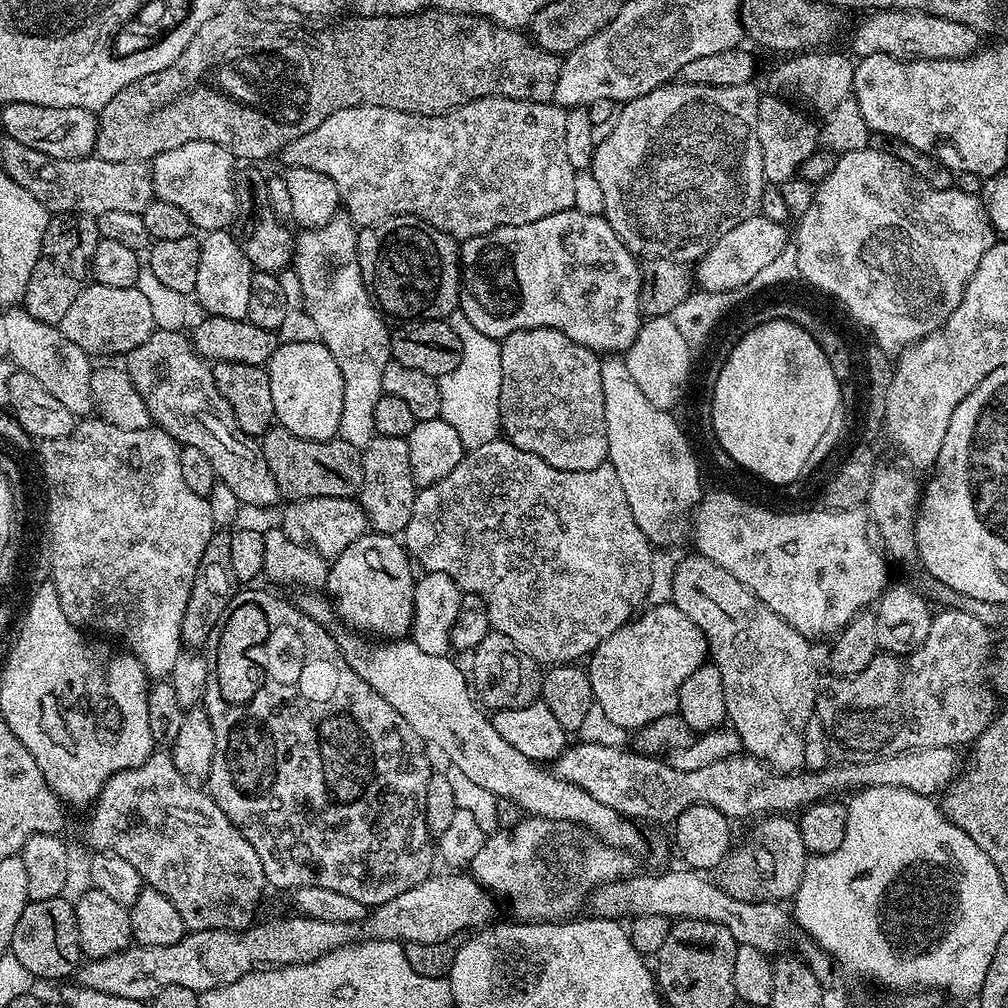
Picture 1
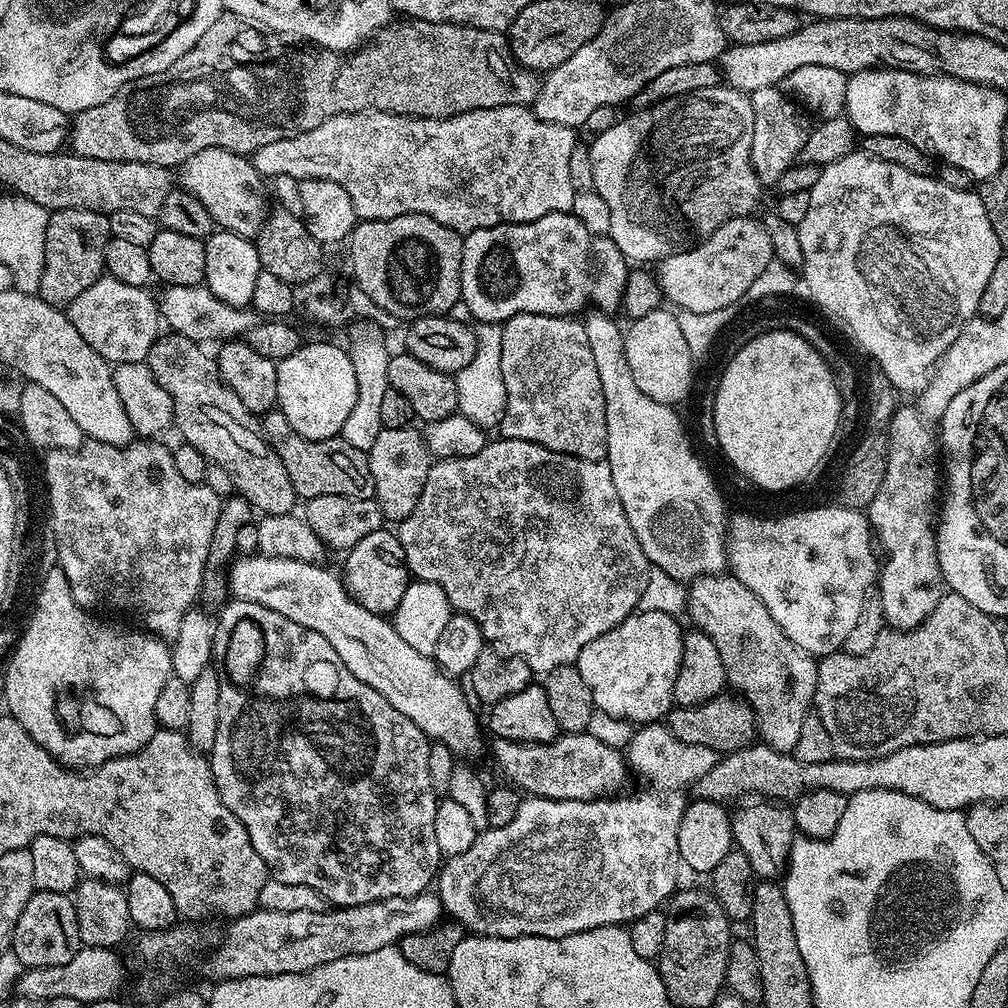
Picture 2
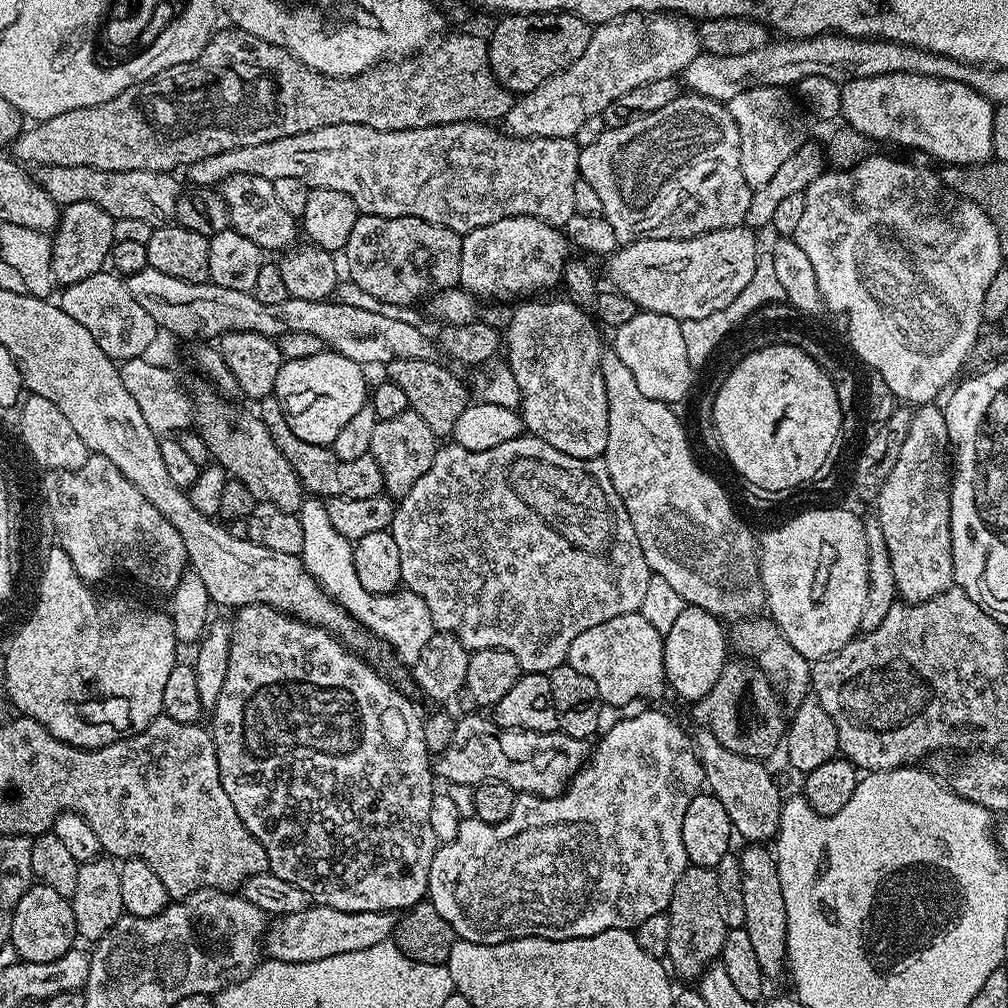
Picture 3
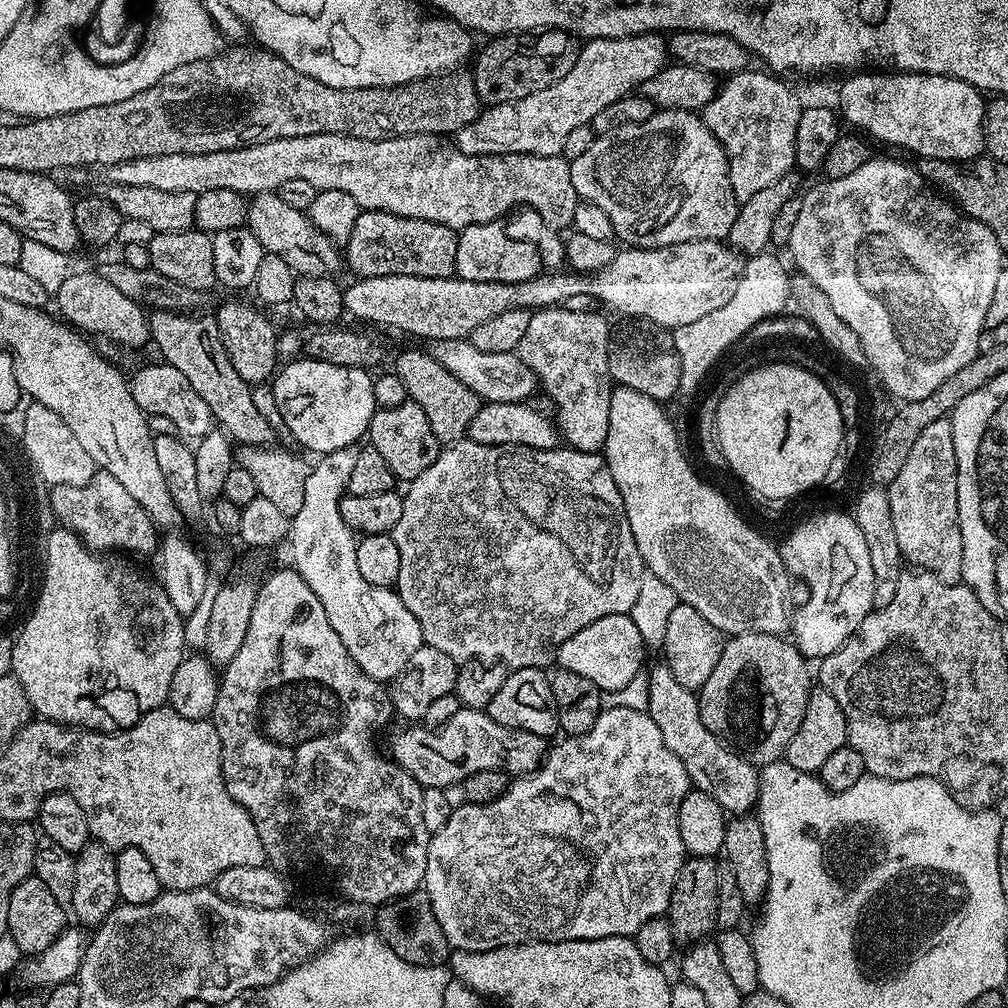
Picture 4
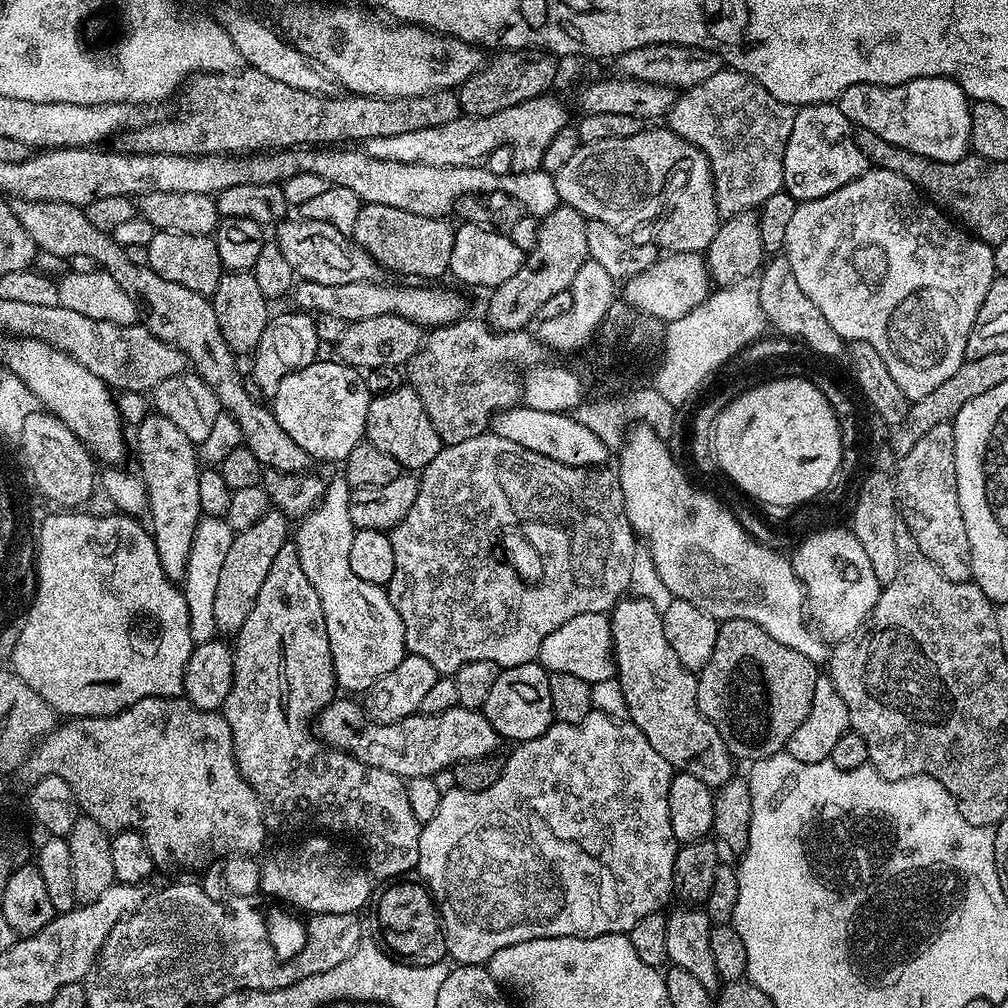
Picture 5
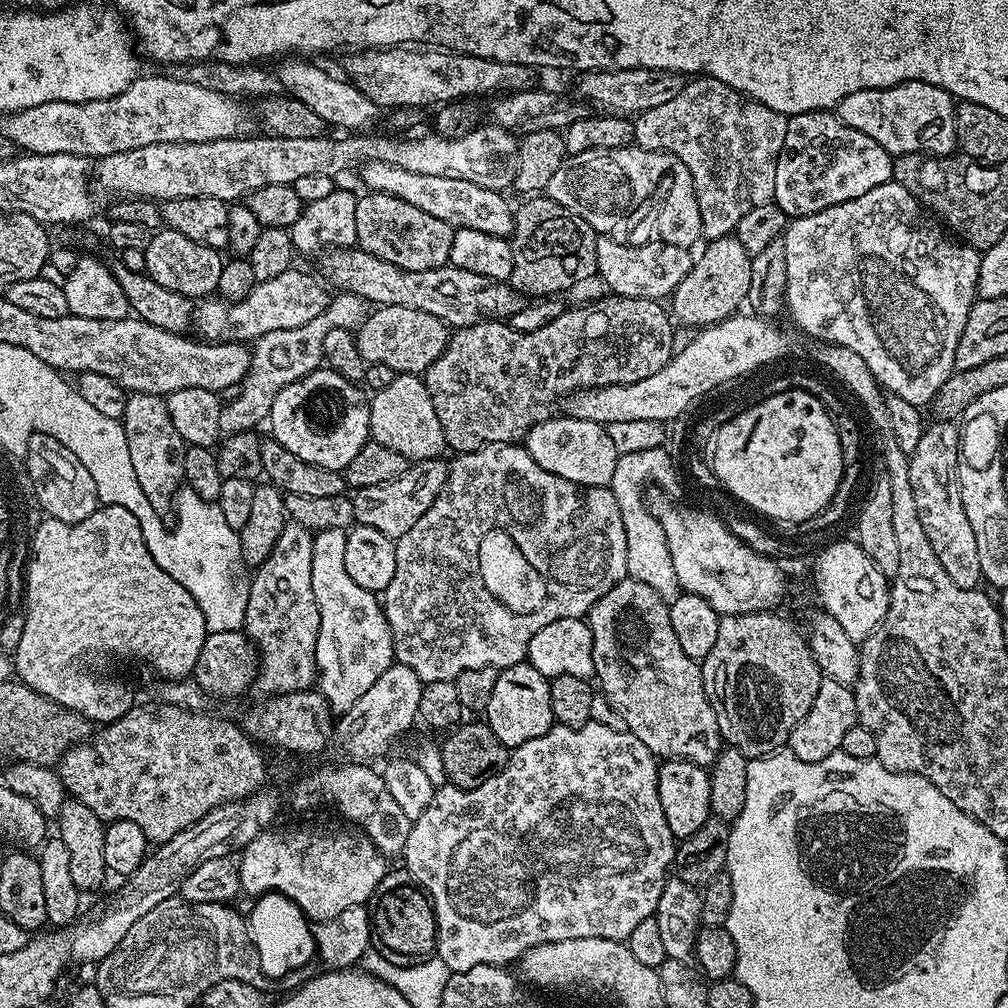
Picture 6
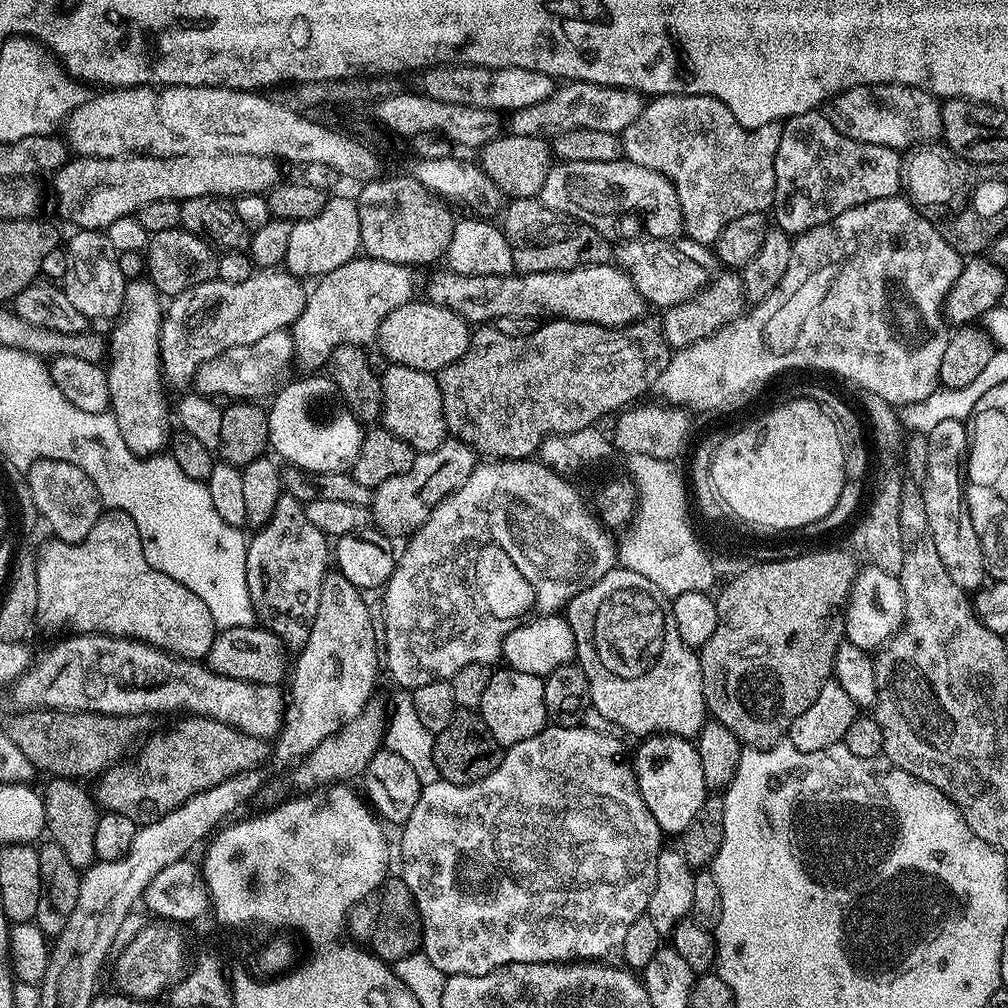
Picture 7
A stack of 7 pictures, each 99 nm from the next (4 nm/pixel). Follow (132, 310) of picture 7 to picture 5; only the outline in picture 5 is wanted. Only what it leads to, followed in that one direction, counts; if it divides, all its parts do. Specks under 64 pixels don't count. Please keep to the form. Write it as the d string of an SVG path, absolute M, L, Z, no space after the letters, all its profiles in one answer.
M149 414L141 424L134 428L136 434L136 460L140 463L138 475L144 481L144 488L148 491L148 512L156 515L164 523L164 532L158 530L152 532L152 540L158 550L158 562L162 562L162 570L174 582L184 580L188 569L190 550L194 542L196 526L202 519L200 503L198 502L198 478L200 477L201 463L198 459L197 445L192 443L170 418L159 414Z

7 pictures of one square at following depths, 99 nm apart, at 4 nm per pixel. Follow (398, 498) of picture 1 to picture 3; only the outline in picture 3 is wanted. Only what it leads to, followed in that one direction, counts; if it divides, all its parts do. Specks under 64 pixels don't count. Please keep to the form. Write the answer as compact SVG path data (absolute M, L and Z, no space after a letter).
M411 410L398 414L398 418L377 420L374 426L374 438L370 438L370 455L378 462L378 470L382 470L384 492L393 498L410 494L414 490L414 482L430 470L430 462L434 462L434 454L438 447L438 437Z

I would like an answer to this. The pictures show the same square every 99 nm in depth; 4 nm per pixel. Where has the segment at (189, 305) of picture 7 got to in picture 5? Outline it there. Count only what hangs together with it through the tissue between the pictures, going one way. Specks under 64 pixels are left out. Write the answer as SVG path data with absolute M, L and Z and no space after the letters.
M305 280L295 285L295 307L309 314L333 316L346 322L362 318L378 318L392 313L423 328L452 324L465 315L466 302L458 293L436 288L440 286L413 285L386 286L384 282L348 282L346 286L322 286L318 282Z

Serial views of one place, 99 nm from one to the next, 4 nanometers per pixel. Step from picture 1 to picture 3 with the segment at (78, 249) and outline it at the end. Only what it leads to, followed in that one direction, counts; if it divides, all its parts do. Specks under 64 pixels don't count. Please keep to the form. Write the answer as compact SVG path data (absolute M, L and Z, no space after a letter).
M74 202L63 205L60 220L56 223L56 231L51 233L52 273L57 285L67 286L74 282L82 282L82 278L90 278L90 274L101 271L109 263L112 254L114 226L116 221L102 206L94 206L94 202Z

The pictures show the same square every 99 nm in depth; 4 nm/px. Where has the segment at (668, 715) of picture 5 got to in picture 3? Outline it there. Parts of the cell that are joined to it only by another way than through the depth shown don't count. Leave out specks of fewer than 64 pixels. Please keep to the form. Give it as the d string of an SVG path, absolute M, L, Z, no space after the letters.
M700 730L694 736L696 756L704 771L706 788L711 795L722 802L726 814L730 814L730 822L735 835L744 839L744 842L768 842L776 835L780 825L780 805L782 795L780 788L772 781L768 773L767 763L751 760L749 756L738 754L734 750L726 750L714 738L714 734Z

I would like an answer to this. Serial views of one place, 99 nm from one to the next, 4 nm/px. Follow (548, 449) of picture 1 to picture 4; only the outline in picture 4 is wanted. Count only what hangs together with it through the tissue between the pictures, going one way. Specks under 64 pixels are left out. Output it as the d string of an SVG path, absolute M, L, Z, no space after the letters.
M563 306L541 308L532 312L530 326L526 326L526 334L522 334L522 342L518 355L537 378L539 387L548 391L552 404L556 407L555 423L558 432L564 436L571 447L579 452L600 452L610 426L610 398L614 381L607 364L610 325L600 317L599 311L575 312Z

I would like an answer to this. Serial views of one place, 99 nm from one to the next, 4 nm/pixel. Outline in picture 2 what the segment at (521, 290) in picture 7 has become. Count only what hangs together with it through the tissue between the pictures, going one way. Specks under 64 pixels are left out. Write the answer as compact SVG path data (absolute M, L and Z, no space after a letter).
M221 148L200 150L185 164L179 165L178 180L184 191L198 198L202 206L206 206L206 211L217 229L254 238L270 215L270 196L266 191L265 177L254 170L248 156L239 156L236 152Z

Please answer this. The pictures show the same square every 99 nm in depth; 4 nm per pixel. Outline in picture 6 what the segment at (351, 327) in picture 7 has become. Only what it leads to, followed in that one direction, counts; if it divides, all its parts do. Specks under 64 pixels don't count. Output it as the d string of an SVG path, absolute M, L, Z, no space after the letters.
M337 291L329 299L328 308L314 322L306 322L306 326L298 326L290 330L270 330L270 334L262 334L251 345L252 362L250 370L238 386L236 397L225 403L220 409L218 426L224 436L233 436L239 432L251 432L257 426L269 419L272 415L274 398L286 390L294 382L306 378L306 374L315 372L325 363L322 342L326 334L335 328L359 328L361 322L368 317L370 308L361 296L352 292Z

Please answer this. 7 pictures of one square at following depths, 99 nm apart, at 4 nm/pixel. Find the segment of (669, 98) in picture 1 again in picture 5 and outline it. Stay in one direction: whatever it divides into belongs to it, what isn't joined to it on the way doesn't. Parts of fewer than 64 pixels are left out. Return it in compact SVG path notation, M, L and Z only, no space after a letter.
M660 126L641 127L644 129L641 132L640 129L632 131L630 138L606 138L593 144L581 144L580 149L574 154L574 158L570 158L570 162L566 162L566 166L562 166L562 170L554 173L556 189L563 203L569 204L574 210L581 212L588 220L606 222L606 226L615 228L621 234L631 233L631 228L640 228L647 220L652 220L652 228L656 231L655 247L668 254L673 252L703 253L710 246L710 242L714 242L714 234L718 234L722 223L722 217L716 205L716 184L712 181L712 167L708 165L708 156L701 148L694 146L688 140L682 139L671 128L667 126L656 127Z

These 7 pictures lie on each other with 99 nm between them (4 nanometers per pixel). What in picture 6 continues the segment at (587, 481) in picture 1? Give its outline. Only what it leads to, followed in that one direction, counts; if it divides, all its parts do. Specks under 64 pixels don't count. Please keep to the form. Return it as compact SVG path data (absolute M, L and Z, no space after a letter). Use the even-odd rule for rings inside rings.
M519 443L491 444L473 452L459 453L455 459L456 461L454 459L451 461L448 477L446 478L446 486L440 491L439 498L432 503L430 510L426 510L426 514L422 514L422 518L418 518L418 522L414 522L414 526L410 530L406 530L406 534L402 534L400 539L396 541L394 578L390 578L390 586L382 594L382 607L384 609L384 617L386 617L390 626L395 663L405 664L410 670L414 670L414 673L425 685L442 682L443 680L455 681L456 676L462 674L462 670L474 670L482 666L490 666L499 670L509 668L515 664L525 663L528 647L530 646L530 638L534 638L534 634L538 634L538 630L542 630L542 626L546 626L550 622L558 622L562 618L587 617L590 609L598 602L598 598L602 598L602 594L606 594L620 580L628 576L626 530L623 529L622 515L620 510L618 510L617 499L614 498L614 494L608 486L603 488L582 488L574 482L566 482L566 478L558 478L558 474L550 474L550 470L542 470L542 466L538 466L538 462L534 462L534 458L530 458L527 448ZM526 524L528 526L552 526L552 536L568 536L568 558L572 558L572 564L574 564L572 566L574 578L572 578L572 582L566 582L566 580L558 580L554 576L538 576L540 582L542 582L542 585L538 587L542 594L542 600L514 600L512 609L500 604L499 598L490 589L484 588L484 580L480 577L480 575L484 577L486 572L482 545L484 545L485 539L489 536L516 536L514 534L516 528L526 528Z

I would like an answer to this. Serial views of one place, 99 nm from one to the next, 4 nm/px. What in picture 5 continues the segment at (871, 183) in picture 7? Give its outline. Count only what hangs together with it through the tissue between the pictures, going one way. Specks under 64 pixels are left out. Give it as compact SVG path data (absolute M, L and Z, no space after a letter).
M835 103L805 104L796 108L794 130L790 130L790 138L786 142L784 155L784 186L783 191L789 192L798 202L817 200L826 194L834 194L842 186L854 182L863 172L868 171L868 159L858 150L854 126L842 114L842 110Z

